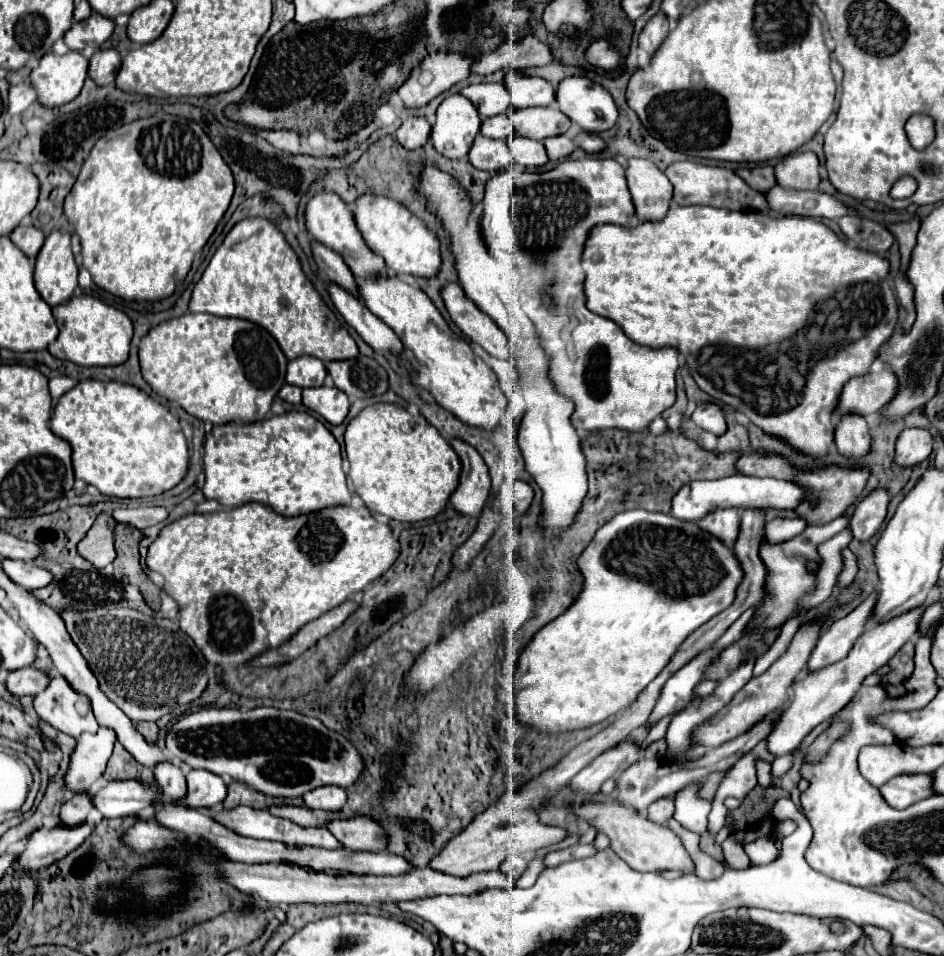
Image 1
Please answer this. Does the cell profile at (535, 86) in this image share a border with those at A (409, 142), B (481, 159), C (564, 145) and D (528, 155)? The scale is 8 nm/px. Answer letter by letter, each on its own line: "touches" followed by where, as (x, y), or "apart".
A: apart
B: apart
C: apart
D: apart

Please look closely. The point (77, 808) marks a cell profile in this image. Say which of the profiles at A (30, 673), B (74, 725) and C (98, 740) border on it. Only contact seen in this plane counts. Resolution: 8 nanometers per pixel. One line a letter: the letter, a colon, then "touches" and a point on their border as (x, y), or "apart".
A: apart
B: apart
C: touches (79, 791)

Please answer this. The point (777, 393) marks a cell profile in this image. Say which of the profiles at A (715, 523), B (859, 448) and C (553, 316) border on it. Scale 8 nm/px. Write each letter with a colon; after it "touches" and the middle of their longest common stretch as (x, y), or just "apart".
A: apart
B: touches (833, 434)
C: touches (608, 317)

